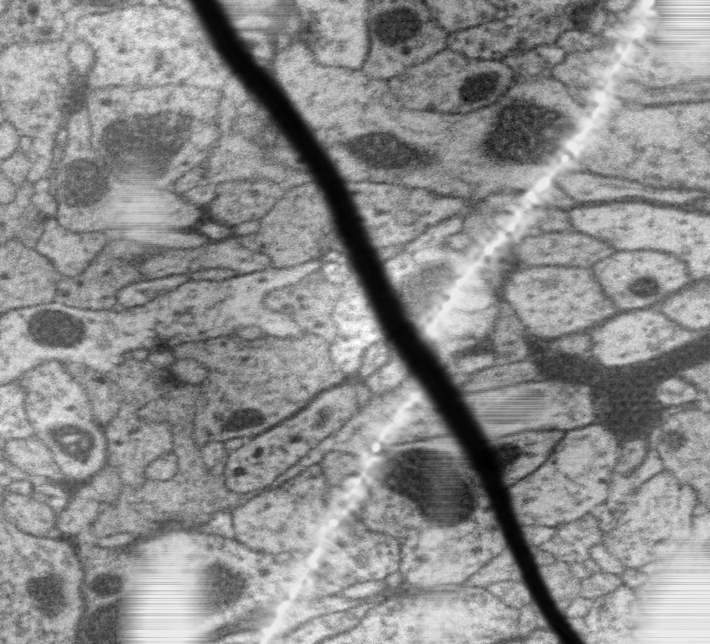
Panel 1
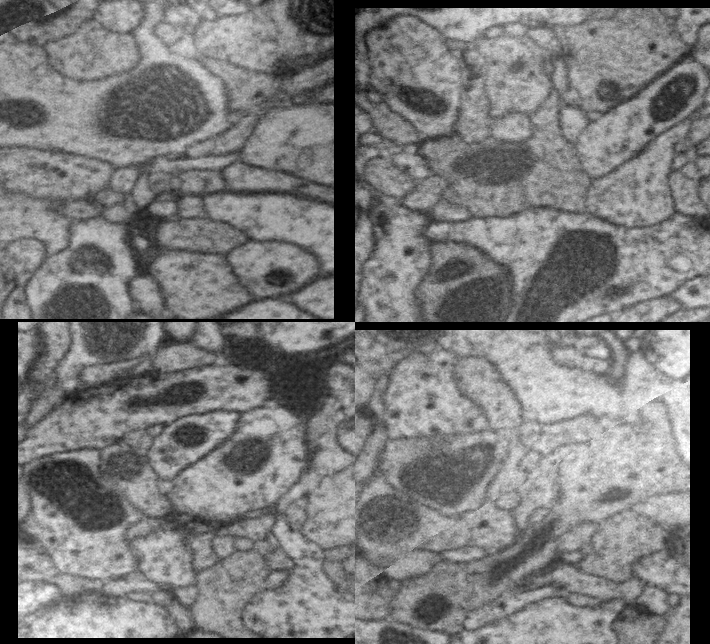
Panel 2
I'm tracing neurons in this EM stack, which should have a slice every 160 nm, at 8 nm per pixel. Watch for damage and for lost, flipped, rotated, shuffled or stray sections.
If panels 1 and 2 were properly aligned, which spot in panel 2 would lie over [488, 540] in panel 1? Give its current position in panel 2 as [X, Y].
[140, 548]

